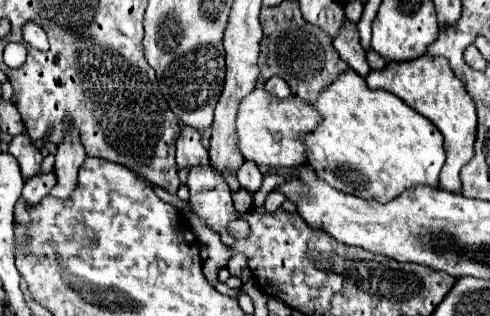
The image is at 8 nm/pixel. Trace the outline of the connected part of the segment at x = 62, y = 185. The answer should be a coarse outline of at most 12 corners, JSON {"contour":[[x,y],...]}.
{"contour":[[68,132],[56,152],[56,186],[50,196],[70,198],[86,152]]}

